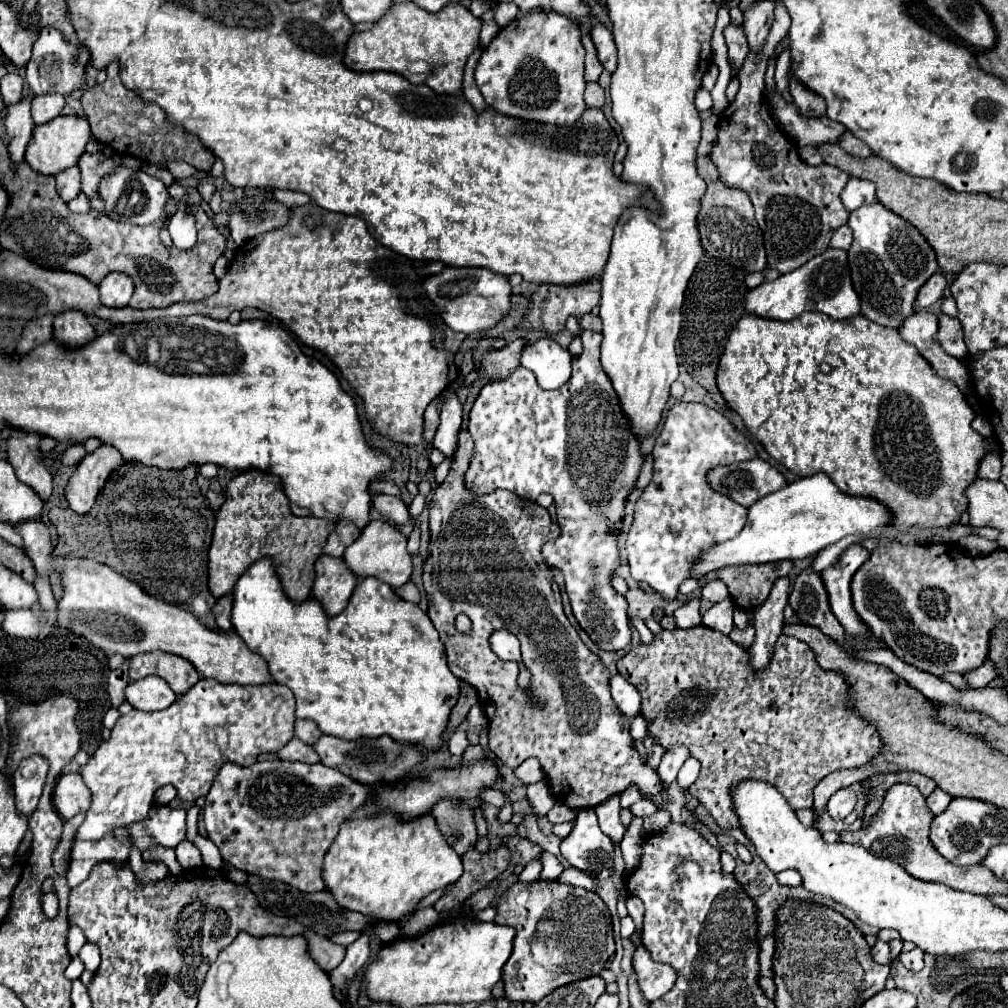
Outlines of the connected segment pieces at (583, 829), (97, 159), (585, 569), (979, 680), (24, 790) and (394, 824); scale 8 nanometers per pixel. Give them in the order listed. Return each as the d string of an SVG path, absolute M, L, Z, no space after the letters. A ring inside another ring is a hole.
M580 810L576 826L560 844L560 852L582 872L592 872L592 866L614 866L614 844L600 830L594 810Z
M100 152L96 154L84 154L78 162L78 168L82 172L82 192L88 196L88 198L100 198L98 194L98 186L100 186L100 180L106 178L110 172L114 172L116 168L116 162L112 158L106 158L102 156Z
M582 332L584 352L572 360L570 382L558 390L542 390L536 376L522 366L504 380L488 382L482 388L468 422L468 432L472 434L476 448L466 472L466 486L478 494L504 488L528 500L536 500L544 492L554 498L560 536L554 542L544 544L542 556L546 564L562 570L574 616L590 638L602 650L624 650L632 640L632 628L626 614L628 602L612 588L612 578L620 568L616 530L624 518L626 500L638 482L644 456L642 442L632 432L630 422L618 404L618 394L600 364L600 344L600 332Z
M984 662L980 668L976 668L976 670L972 670L972 672L966 672L966 674L964 674L964 680L968 682L970 688L982 688L982 686L990 684L996 676L998 676L998 674L996 674L994 666L990 666L988 662Z
M34 754L20 762L18 770L12 776L18 812L30 816L36 810L48 776L48 766L50 762L46 762L46 758L42 758L40 754Z
M392 814L350 818L340 824L340 832L332 842L324 858L324 880L326 890L334 894L336 902L342 908L356 910L362 914L372 914L380 920L398 922L402 916L414 910L414 906L434 890L454 884L462 876L462 862L456 850L442 838L438 822L430 814L418 816L414 820L400 820Z

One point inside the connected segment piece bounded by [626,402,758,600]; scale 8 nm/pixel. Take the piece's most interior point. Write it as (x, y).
(679, 516)

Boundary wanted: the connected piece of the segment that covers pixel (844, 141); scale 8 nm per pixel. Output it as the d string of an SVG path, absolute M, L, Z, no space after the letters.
M848 130L840 136L838 146L840 146L842 150L846 150L848 154L852 154L852 156L862 156L862 158L866 158L866 156L872 154L872 150L868 150L868 146L862 144L858 138L854 138Z

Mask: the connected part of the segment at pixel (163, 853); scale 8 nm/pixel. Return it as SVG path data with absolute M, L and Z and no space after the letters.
M152 846L150 850L146 850L146 852L142 854L142 858L152 860L152 862L162 862L162 864L166 864L168 870L170 870L170 874L176 874L176 876L178 876L178 874L184 872L182 866L180 866L178 860L176 860L174 850L166 848L166 846Z

